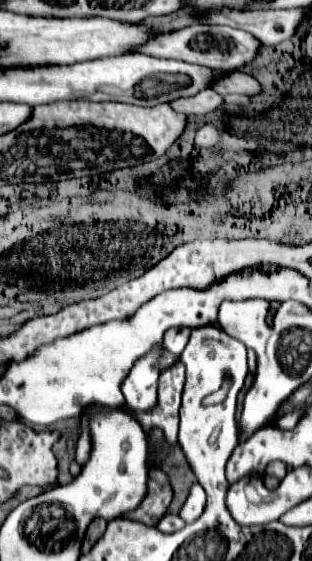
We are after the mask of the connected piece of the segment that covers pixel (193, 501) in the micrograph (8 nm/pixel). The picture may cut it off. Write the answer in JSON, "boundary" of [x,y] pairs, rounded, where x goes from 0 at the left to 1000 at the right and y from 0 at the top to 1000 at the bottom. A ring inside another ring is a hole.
{"boundary":[[[622,863],[583,909],[577,909],[577,920],[590,930],[622,930],[647,913],[654,913],[654,902],[660,902],[660,877],[641,863]]]}

